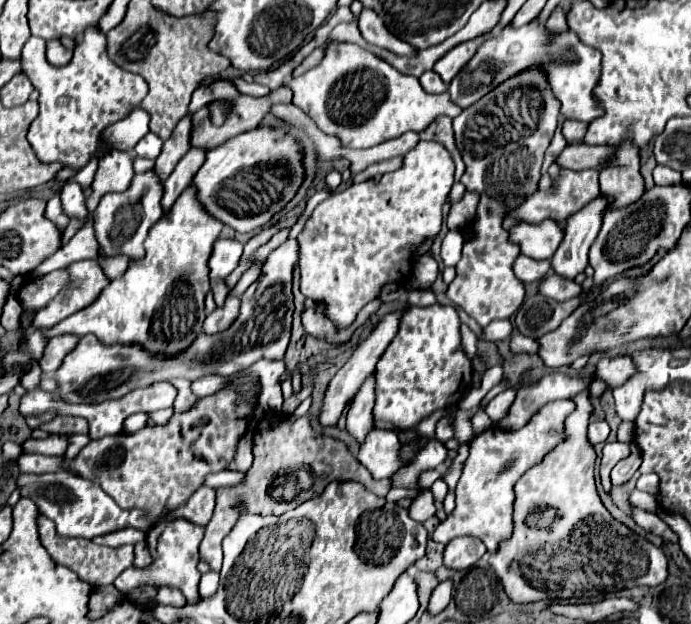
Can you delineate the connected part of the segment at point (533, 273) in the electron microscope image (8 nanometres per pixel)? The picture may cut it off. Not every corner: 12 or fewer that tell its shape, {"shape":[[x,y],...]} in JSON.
{"shape":[[520,255],[514,263],[524,283],[542,281],[550,261],[536,261]]}

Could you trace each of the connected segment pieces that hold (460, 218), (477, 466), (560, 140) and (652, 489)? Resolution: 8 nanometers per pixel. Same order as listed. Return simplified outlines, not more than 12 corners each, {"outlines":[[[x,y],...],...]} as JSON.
{"outlines":[[[464,193],[464,199],[452,205],[448,229],[460,231],[474,217],[478,195]],[[572,401],[470,441],[456,509],[432,539],[512,537],[514,483],[566,439]],[[559,120],[554,137],[546,150],[541,174],[568,145]],[[640,475],[636,489],[658,497],[658,477]]]}

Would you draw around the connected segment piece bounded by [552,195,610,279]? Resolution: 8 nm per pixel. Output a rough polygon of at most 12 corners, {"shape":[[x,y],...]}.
{"shape":[[610,199],[566,219],[566,235],[552,257],[560,277],[588,267],[588,251]]}

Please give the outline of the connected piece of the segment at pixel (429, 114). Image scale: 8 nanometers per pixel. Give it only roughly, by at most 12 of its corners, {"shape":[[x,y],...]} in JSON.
{"shape":[[354,43],[292,79],[350,149],[458,117],[448,93]]}

